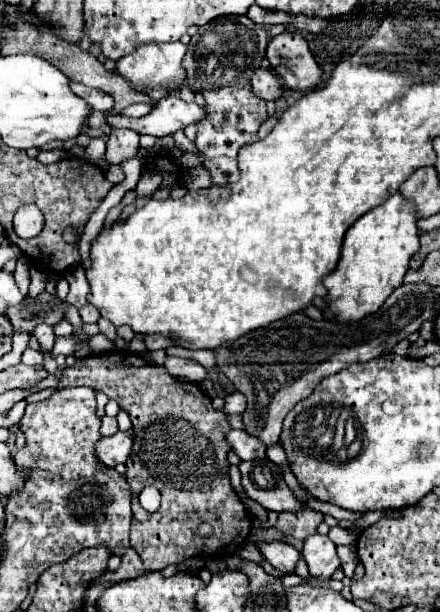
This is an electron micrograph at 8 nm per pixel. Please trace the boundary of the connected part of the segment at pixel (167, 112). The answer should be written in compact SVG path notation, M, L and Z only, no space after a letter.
M176 93L158 101L158 105L140 119L130 119L124 115L110 115L108 123L112 127L128 127L138 133L148 133L154 137L172 135L178 129L186 129L192 123L202 121L208 115L206 105L198 105L196 101L182 101Z

